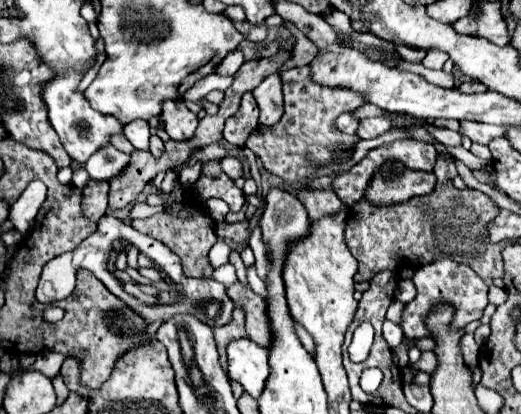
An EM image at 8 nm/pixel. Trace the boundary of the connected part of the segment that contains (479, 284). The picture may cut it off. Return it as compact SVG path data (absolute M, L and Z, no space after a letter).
M440 259L440 261L434 261L432 265L420 267L412 281L416 285L417 294L416 299L406 305L404 315L402 315L402 329L406 337L426 337L428 335L424 319L435 305L450 303L456 307L452 327L466 327L468 323L480 319L488 305L488 285L468 265L454 263L452 259Z

